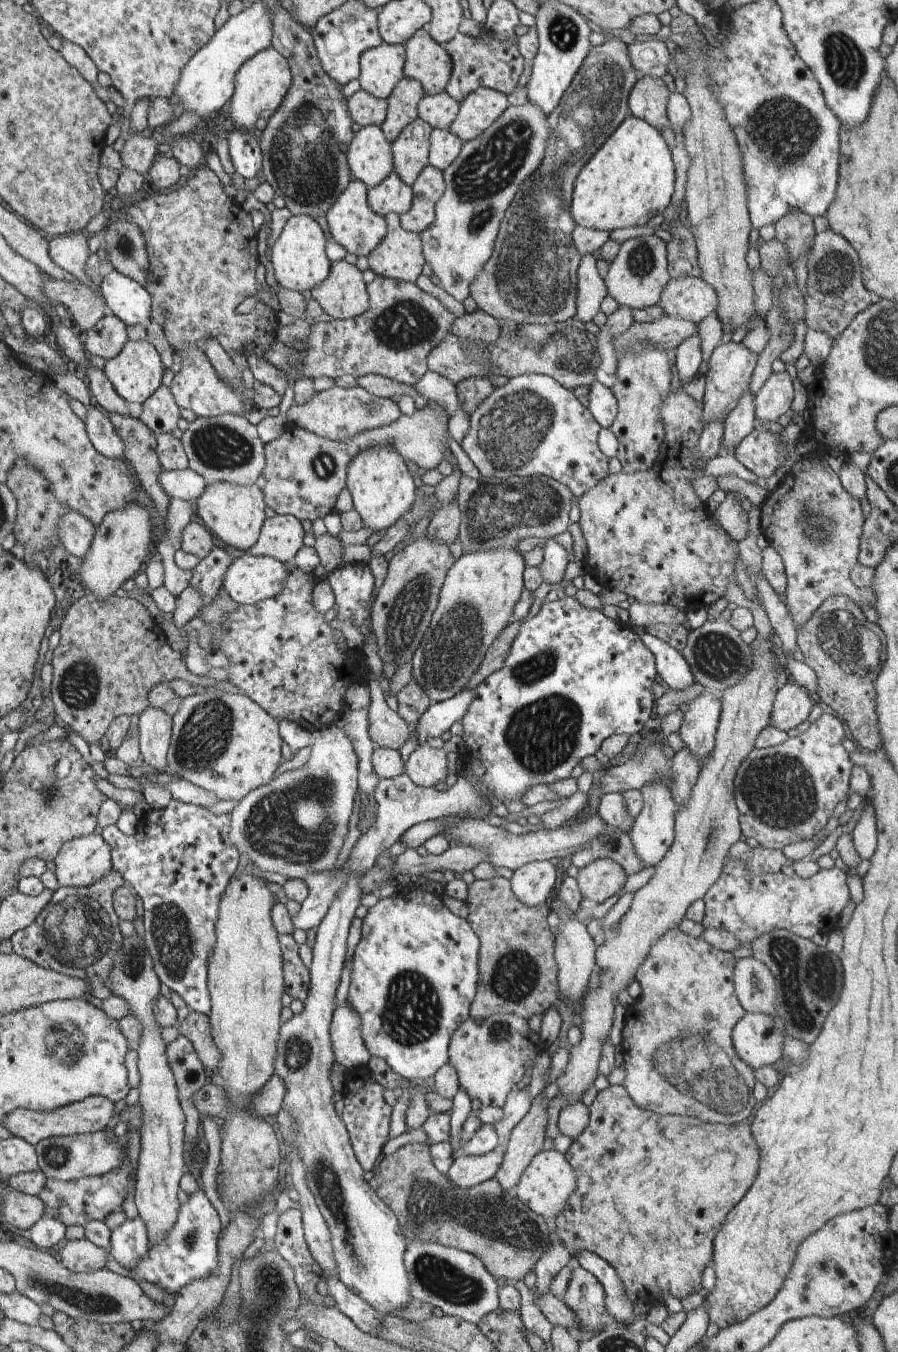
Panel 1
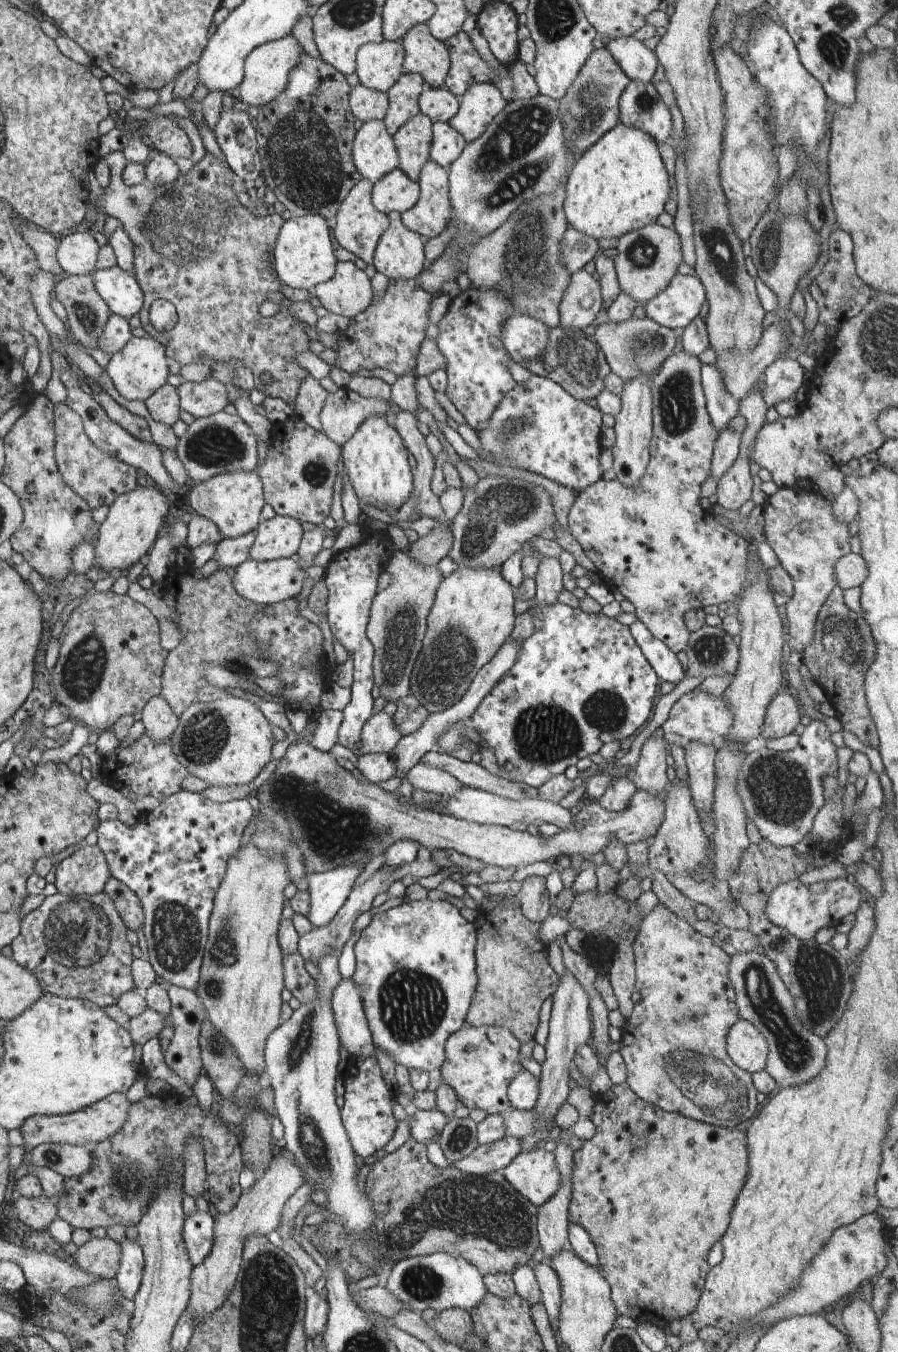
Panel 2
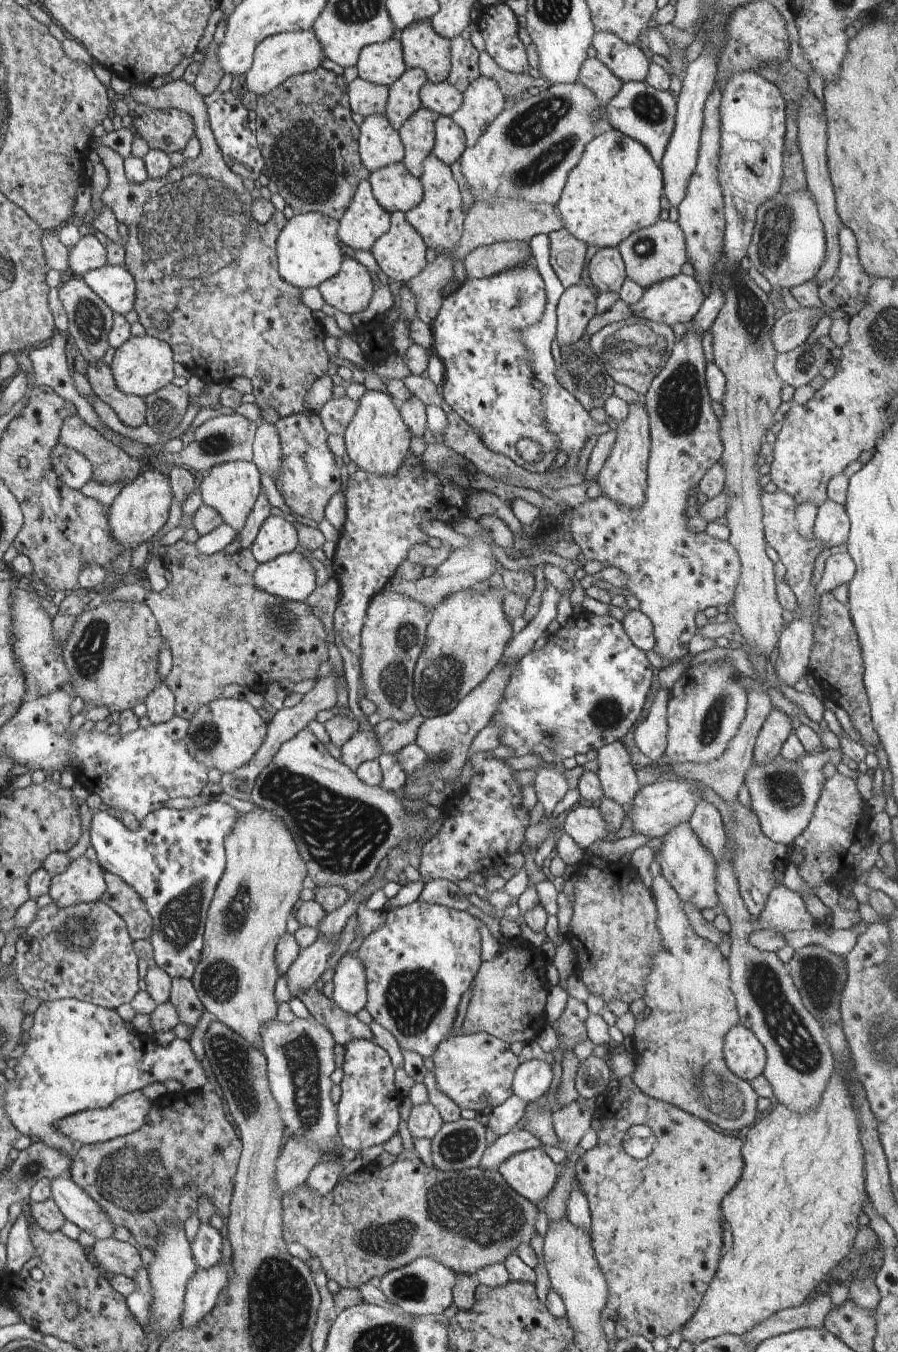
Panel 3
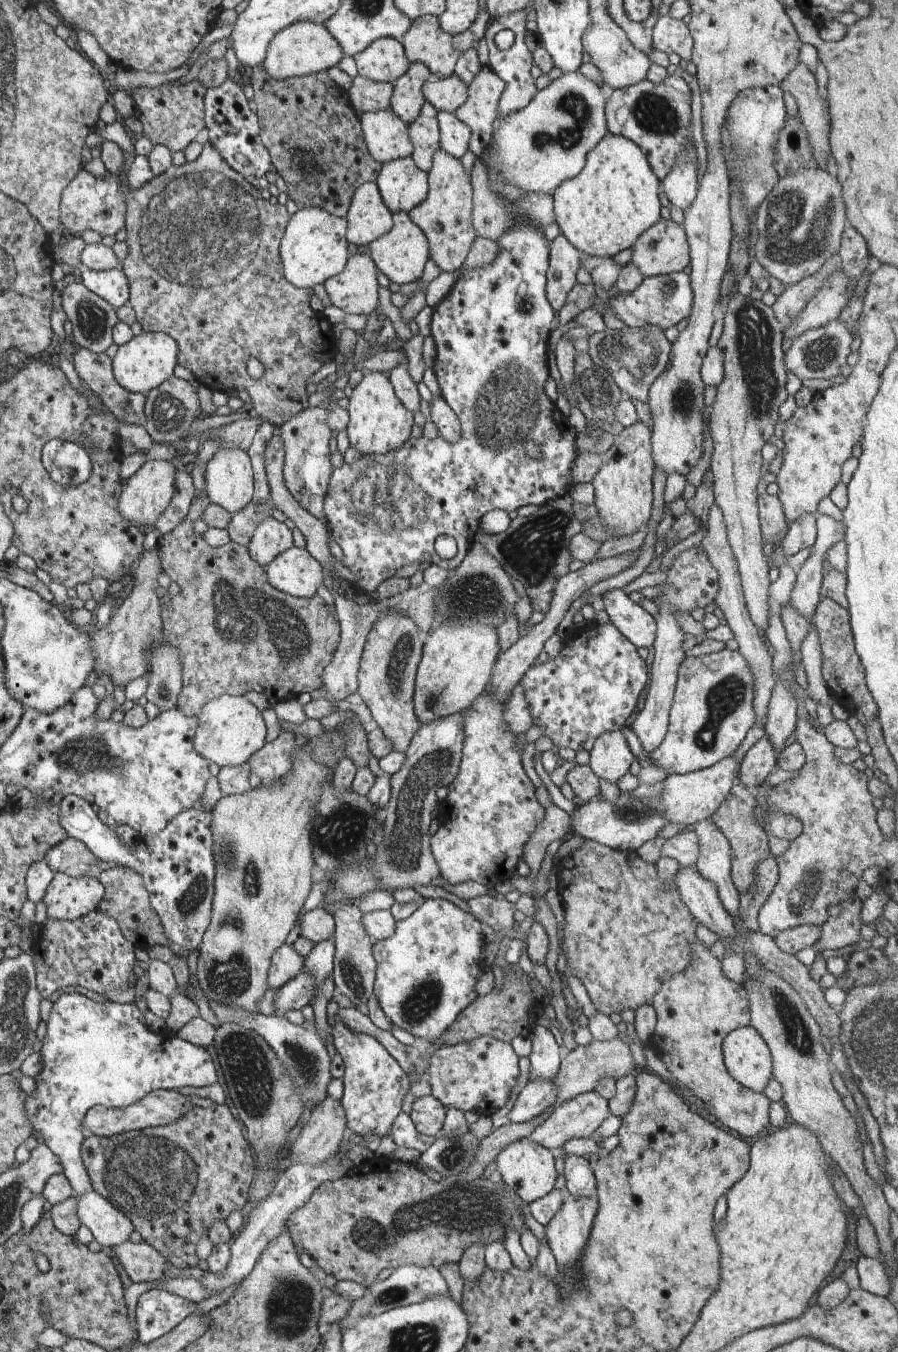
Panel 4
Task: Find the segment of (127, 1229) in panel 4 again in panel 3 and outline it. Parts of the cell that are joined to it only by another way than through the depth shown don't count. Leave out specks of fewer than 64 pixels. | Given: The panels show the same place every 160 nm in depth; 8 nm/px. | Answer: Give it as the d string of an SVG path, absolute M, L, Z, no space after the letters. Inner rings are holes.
M61 1176L50 1181L50 1199L58 1206L64 1219L75 1224L79 1231L91 1234L95 1240L112 1237L115 1227L111 1220L77 1184Z

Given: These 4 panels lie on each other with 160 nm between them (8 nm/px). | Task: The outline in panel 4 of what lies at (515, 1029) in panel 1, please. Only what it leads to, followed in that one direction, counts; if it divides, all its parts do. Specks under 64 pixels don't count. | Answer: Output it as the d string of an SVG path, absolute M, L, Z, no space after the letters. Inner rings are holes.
M479 1036L469 1042L443 1045L429 1056L426 1082L433 1096L443 1107L492 1115L509 1100L519 1075L515 1052L509 1043L489 1036Z

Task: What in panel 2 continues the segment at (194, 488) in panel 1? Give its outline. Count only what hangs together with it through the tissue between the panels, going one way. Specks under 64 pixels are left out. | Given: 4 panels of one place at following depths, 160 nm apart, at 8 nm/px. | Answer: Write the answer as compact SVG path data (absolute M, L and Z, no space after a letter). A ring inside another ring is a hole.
M77 385L73 388L68 388L64 402L65 406L70 407L75 411L83 421L84 430L91 442L106 455L111 455L121 462L126 462L129 466L139 467L157 484L160 488L169 489L170 492L176 494L179 498L182 497L184 491L176 486L174 480L167 474L167 471L162 465L162 450L152 440L143 442L131 436L123 427L120 427L115 421L111 420L106 412L101 408L101 405L94 400L89 394L86 394Z

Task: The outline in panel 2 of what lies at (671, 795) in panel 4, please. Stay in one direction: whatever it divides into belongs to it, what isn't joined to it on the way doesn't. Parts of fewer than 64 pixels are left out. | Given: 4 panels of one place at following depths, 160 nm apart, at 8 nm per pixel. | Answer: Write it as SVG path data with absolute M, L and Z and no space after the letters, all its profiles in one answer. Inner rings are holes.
M310 741L291 743L285 750L285 754L278 760L277 765L269 778L256 788L256 798L260 805L269 807L284 818L290 828L292 840L298 845L302 854L304 870L307 873L320 873L333 870L337 867L354 865L355 863L367 863L373 856L385 853L386 848L394 842L412 840L418 846L431 849L455 850L471 859L481 860L486 865L516 866L516 868L527 866L532 862L549 861L565 855L581 855L584 858L603 850L604 846L611 840L620 840L624 845L630 845L639 841L650 840L659 825L664 819L664 800L667 789L663 790L663 796L654 797L645 789L637 789L629 799L623 810L605 810L597 801L591 800L576 813L574 826L571 829L562 829L561 832L550 837L540 838L539 834L531 835L527 831L517 831L499 825L480 825L463 819L455 818L453 815L435 812L431 809L420 809L409 804L409 798L402 798L394 791L387 792L366 780L357 780L353 774L344 769L337 760L328 752L320 751L311 746ZM326 775L338 775L340 785L338 789L332 787Z

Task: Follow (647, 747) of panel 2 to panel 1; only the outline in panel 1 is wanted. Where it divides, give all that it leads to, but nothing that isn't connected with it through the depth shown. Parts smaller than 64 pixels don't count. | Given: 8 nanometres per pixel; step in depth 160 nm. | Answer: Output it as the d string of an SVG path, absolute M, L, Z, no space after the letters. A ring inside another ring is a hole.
M663 781L646 782L640 788L642 807L634 818L628 835L635 854L641 859L644 867L656 866L673 842L673 824L676 804L672 801L670 792Z

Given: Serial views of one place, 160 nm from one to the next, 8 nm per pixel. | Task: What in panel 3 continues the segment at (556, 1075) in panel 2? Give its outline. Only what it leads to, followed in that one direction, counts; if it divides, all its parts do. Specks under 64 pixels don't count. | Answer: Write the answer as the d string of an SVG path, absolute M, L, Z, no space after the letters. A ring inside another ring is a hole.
M572 997L567 998L564 1009L557 1018L558 1025L552 1027L557 1036L556 1049L550 1051L555 1062L561 1062L563 1050L573 1051L577 1042L588 1038L585 1031L585 1020L588 1014L583 1002Z

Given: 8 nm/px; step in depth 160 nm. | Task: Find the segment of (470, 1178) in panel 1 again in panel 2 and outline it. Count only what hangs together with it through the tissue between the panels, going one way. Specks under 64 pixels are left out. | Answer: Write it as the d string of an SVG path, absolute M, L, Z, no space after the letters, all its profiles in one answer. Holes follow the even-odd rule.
M504 1135L499 1140L484 1145L478 1144L469 1156L458 1160L453 1166L474 1177L501 1172L521 1150L522 1142L519 1139Z

